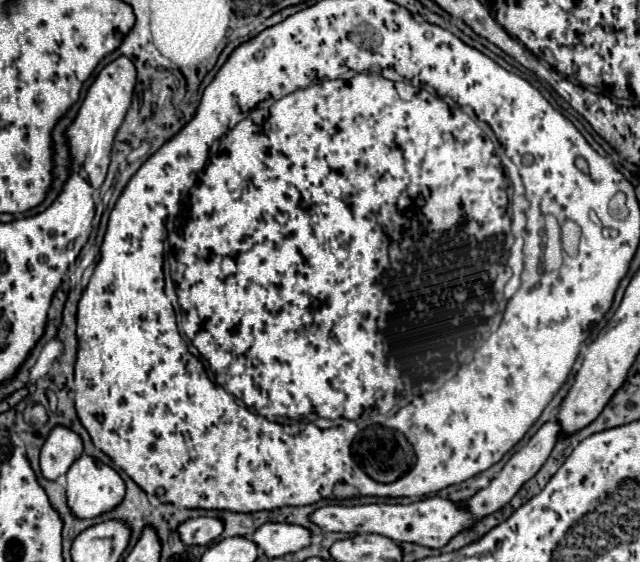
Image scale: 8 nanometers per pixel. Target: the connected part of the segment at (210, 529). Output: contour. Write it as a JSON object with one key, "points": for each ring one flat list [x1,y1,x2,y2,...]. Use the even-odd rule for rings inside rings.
{"points":[[216,517,188,519,178,527,178,533,186,545,210,545,224,531,224,523]]}

